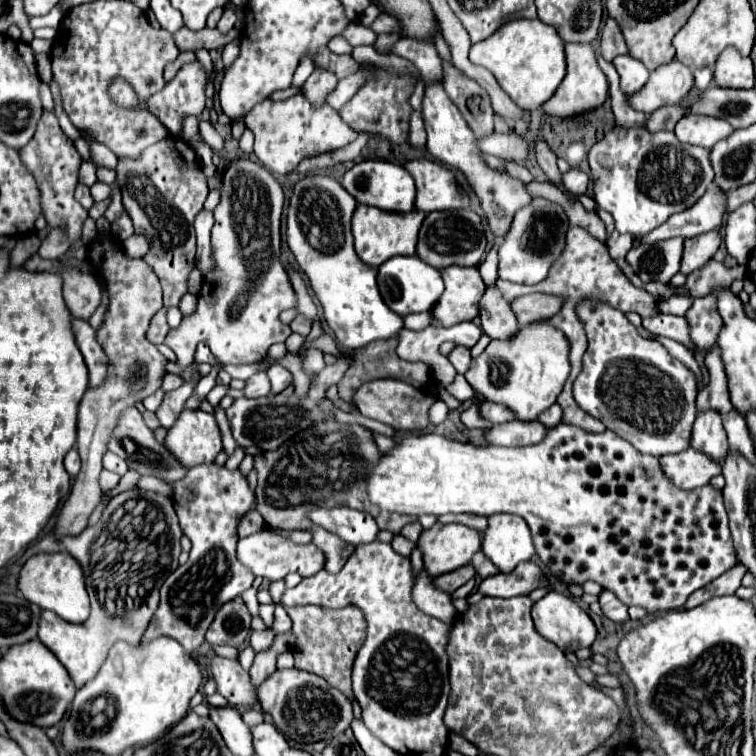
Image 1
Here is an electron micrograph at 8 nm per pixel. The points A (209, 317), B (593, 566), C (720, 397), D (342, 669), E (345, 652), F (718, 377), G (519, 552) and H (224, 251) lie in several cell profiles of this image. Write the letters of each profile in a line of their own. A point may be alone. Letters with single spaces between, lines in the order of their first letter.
A H
B
C F
D E
G

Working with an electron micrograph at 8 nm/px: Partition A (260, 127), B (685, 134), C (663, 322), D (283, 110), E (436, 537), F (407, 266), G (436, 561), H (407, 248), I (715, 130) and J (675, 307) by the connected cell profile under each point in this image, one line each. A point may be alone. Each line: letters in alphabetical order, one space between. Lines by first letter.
A D
B I
C
E G
F
H
J

